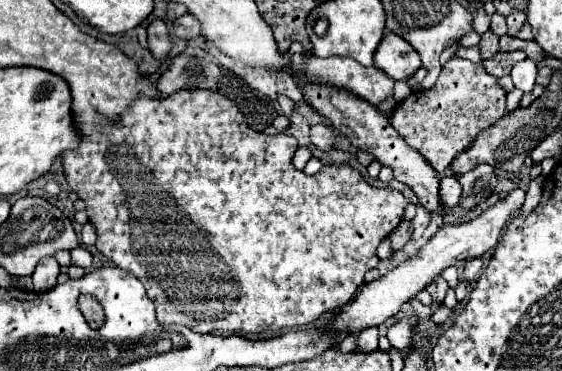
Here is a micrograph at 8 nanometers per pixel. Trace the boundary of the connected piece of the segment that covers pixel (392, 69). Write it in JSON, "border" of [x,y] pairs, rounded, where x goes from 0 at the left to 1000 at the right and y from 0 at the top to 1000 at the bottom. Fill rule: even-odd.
{"border":[[[687,89],[665,143],[665,175],[698,213],[726,213],[747,186],[747,148],[705,89]]]}

